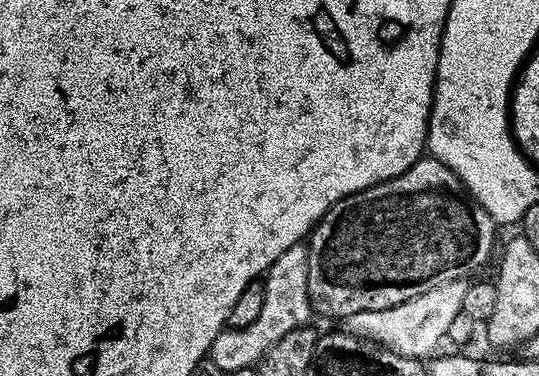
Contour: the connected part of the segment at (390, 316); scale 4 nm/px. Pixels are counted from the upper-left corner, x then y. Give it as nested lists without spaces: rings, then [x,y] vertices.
[[[463,279],[447,281],[443,285],[435,285],[435,289],[427,289],[427,293],[419,293],[419,297],[411,301],[403,301],[403,305],[349,315],[343,320],[343,327],[344,330],[372,339],[395,353],[424,360],[438,350],[436,347],[441,342],[446,342],[451,321],[462,311],[463,297],[468,287],[469,283]]]

